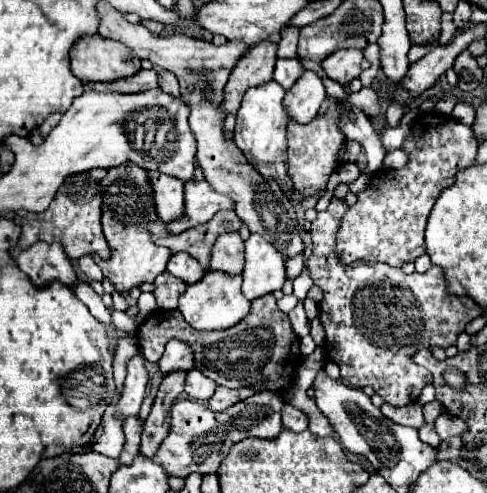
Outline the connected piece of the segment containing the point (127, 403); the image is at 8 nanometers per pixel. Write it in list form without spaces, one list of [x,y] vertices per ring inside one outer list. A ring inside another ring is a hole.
[[[136,354],[128,362],[128,376],[124,380],[124,388],[122,388],[118,402],[114,404],[116,418],[126,420],[128,416],[138,414],[140,404],[142,404],[144,394],[146,394],[146,384],[148,384],[148,372],[144,368],[144,356]]]

